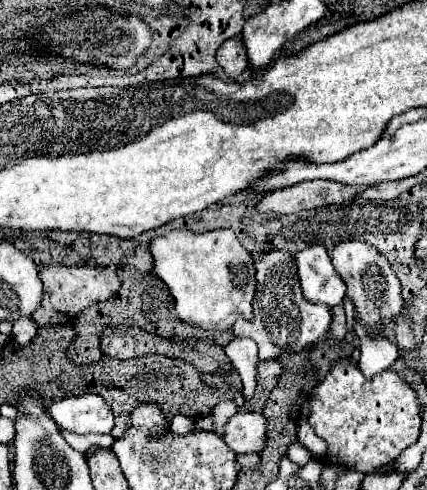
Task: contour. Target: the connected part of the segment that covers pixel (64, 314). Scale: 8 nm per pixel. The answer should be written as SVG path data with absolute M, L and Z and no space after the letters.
M44 265L40 269L40 279L44 283L44 299L34 311L34 321L42 325L72 325L80 311L90 307L92 303L106 301L108 297L116 295L120 289L120 279L114 267L92 267L92 265Z

